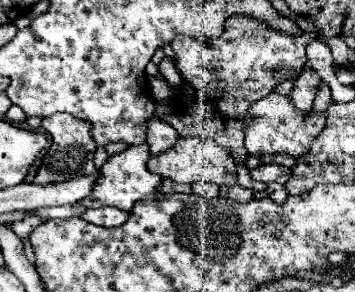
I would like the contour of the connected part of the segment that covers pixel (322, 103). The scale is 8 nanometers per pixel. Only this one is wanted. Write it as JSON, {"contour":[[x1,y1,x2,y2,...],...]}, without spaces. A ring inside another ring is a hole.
{"contour":[[321,82,314,99,313,110,317,113,323,113,331,104,331,90,326,82]]}

